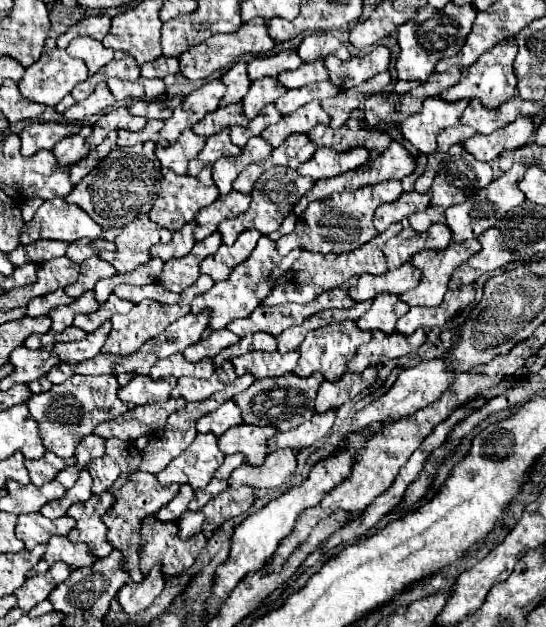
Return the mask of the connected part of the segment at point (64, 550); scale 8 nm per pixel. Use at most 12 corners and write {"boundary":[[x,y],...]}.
{"boundary":[[56,535],[30,575],[46,573],[56,561],[72,569],[96,563],[86,543]]}

